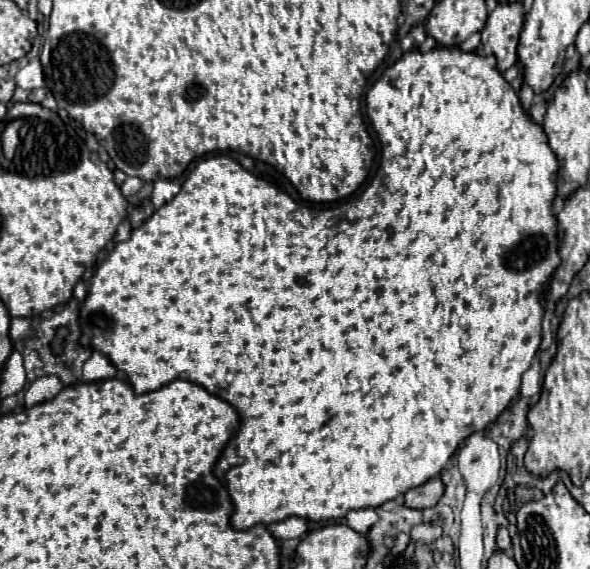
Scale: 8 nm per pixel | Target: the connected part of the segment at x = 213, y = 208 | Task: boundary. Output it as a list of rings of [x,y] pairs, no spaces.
[[[437,46],[431,52],[409,50],[393,66],[389,66],[383,72],[383,76],[373,84],[373,88],[367,92],[367,116],[371,118],[371,124],[373,124],[373,128],[381,140],[383,158],[381,158],[381,168],[379,168],[377,178],[373,180],[373,184],[365,192],[353,196],[351,200],[341,200],[335,206],[315,208],[315,206],[305,206],[305,204],[295,202],[287,192],[279,190],[271,182],[257,178],[255,174],[245,170],[235,158],[213,156],[213,158],[201,160],[195,166],[195,170],[189,174],[185,184],[181,186],[181,192],[171,202],[167,202],[159,210],[155,210],[149,220],[145,220],[139,228],[135,228],[131,232],[131,238],[127,242],[119,242],[115,246],[115,250],[103,260],[103,264],[97,268],[95,276],[89,282],[89,296],[85,298],[85,302],[81,306],[79,324],[83,326],[83,338],[81,338],[83,346],[91,346],[93,350],[97,348],[105,356],[109,356],[109,360],[113,360],[113,364],[127,374],[129,382],[133,384],[135,394],[145,394],[145,392],[157,390],[159,386],[165,386],[177,378],[183,378],[183,380],[189,380],[189,382],[203,386],[207,392],[227,400],[231,406],[237,408],[239,418],[241,418],[241,428],[237,430],[233,440],[229,440],[229,444],[225,446],[225,450],[223,450],[223,454],[215,466],[215,474],[225,480],[227,490],[231,494],[231,500],[235,504],[235,512],[231,516],[231,526],[235,530],[249,530],[255,524],[279,522],[279,520],[285,520],[287,516],[299,516],[299,518],[315,520],[315,522],[337,520],[337,518],[347,516],[349,510],[377,508],[389,500],[395,500],[399,494],[405,494],[407,490],[425,484],[429,478],[437,476],[447,466],[447,462],[453,456],[453,452],[457,450],[459,442],[463,442],[473,432],[481,432],[481,430],[489,428],[489,424],[495,422],[505,408],[509,408],[509,404],[519,394],[521,374],[531,368],[531,360],[535,358],[539,344],[541,344],[543,292],[545,292],[545,288],[549,288],[551,276],[557,270],[557,266],[561,264],[561,258],[559,258],[561,232],[557,226],[557,218],[553,214],[553,202],[557,196],[557,180],[555,178],[557,178],[559,162],[557,162],[557,156],[547,142],[543,126],[533,122],[531,116],[523,110],[523,106],[519,104],[517,92],[499,72],[495,56],[479,56],[477,52],[463,52],[459,46]]]

